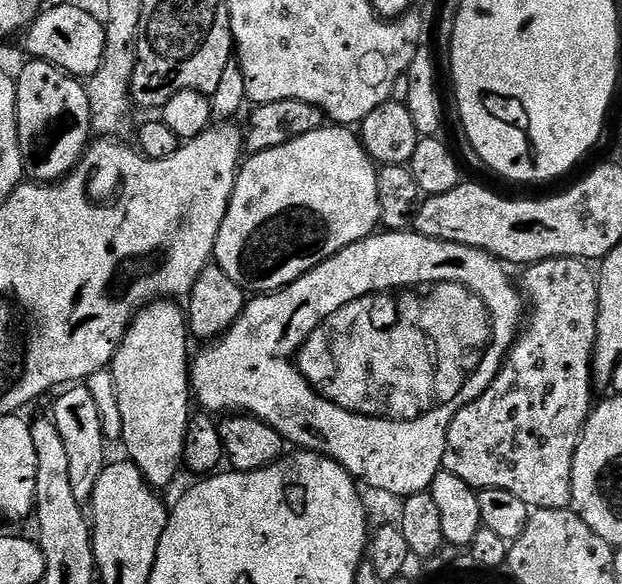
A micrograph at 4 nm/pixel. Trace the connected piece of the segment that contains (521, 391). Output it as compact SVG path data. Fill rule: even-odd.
M547 258L541 262L533 262L531 266L523 271L524 274L518 278L518 289L526 299L526 314L532 319L527 319L526 325L519 331L518 337L508 356L504 360L504 365L497 372L496 378L470 404L463 406L454 416L454 420L448 429L446 436L446 452L444 453L443 469L450 471L454 476L459 476L466 480L466 484L473 486L478 492L482 490L501 490L510 492L513 496L518 496L529 508L538 510L566 510L572 506L572 465L574 464L574 452L584 433L584 422L594 409L592 402L592 352L596 343L596 321L598 320L598 288L596 287L596 274L588 271L589 263L578 258Z

